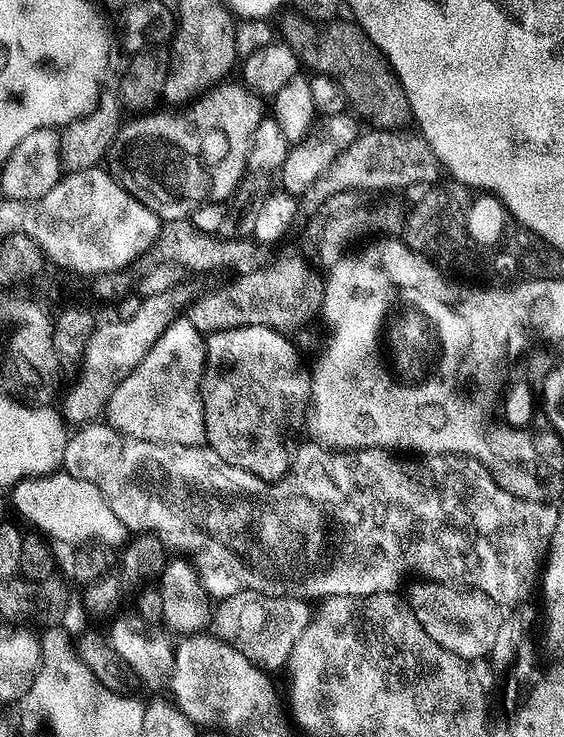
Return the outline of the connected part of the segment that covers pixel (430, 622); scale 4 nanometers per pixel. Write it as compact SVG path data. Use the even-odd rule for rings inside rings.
M420 578L406 591L408 604L414 610L414 618L446 650L450 650L465 662L473 662L479 656L487 657L494 646L494 638L501 629L505 613L501 605L494 602L485 592L477 588L465 588L451 582Z

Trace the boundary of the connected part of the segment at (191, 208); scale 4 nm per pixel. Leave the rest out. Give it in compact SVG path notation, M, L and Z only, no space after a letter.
M221 82L215 88L208 89L203 96L197 96L191 102L185 103L183 106L166 106L161 112L157 110L148 110L143 114L136 114L133 120L125 119L120 125L118 134L114 138L114 142L108 150L106 157L106 169L109 175L113 177L129 194L133 195L138 202L144 203L164 222L173 220L186 220L191 217L192 212L198 211L204 204L224 202L235 192L238 182L244 173L249 171L248 155L250 154L250 142L254 138L254 130L258 130L258 122L266 119L266 104L259 96L255 96L239 83L228 84L229 82Z

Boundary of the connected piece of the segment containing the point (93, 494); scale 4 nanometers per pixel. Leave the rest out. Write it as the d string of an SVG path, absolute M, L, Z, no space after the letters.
M60 470L55 474L29 476L13 484L10 495L13 506L20 511L21 516L30 520L38 527L35 529L53 541L61 540L73 546L84 546L89 542L120 546L129 539L128 528L118 518L118 514L110 510L110 502L102 498L102 490L90 482L74 478L69 472Z

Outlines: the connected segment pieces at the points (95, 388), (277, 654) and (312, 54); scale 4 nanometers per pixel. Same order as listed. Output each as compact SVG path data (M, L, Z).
M164 294L146 296L141 299L138 314L134 314L134 318L111 318L112 320L105 324L104 321L97 323L75 373L76 381L69 386L68 393L64 396L62 416L69 425L83 426L99 421L105 415L112 402L112 395L118 390L120 383L135 370L142 358L146 358L150 346L158 342L158 338L161 338L166 328L178 317L178 312L174 309L164 308L164 302Z
M246 590L233 596L225 596L215 605L214 632L230 646L234 646L234 649L238 650L243 657L248 658L254 666L272 674L275 668L283 669L287 665L298 638L302 638L302 634L311 622L313 615L313 605L298 596L267 596L265 592Z
M295 10L279 13L278 36L283 43L294 50L305 69L313 68L313 73L335 76L348 98L349 105L357 117L369 120L369 125L382 130L396 130L409 123L408 99L402 90L400 80L388 64L384 53L370 42L360 25L348 18L337 18L327 22L311 20Z

